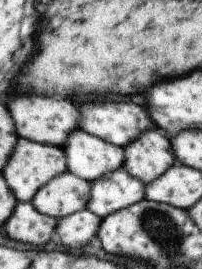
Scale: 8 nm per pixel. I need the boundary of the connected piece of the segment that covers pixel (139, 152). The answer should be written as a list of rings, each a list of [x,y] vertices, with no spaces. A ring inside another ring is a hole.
[[[159,129],[142,133],[123,149],[122,169],[144,184],[161,177],[177,163],[171,141]]]

